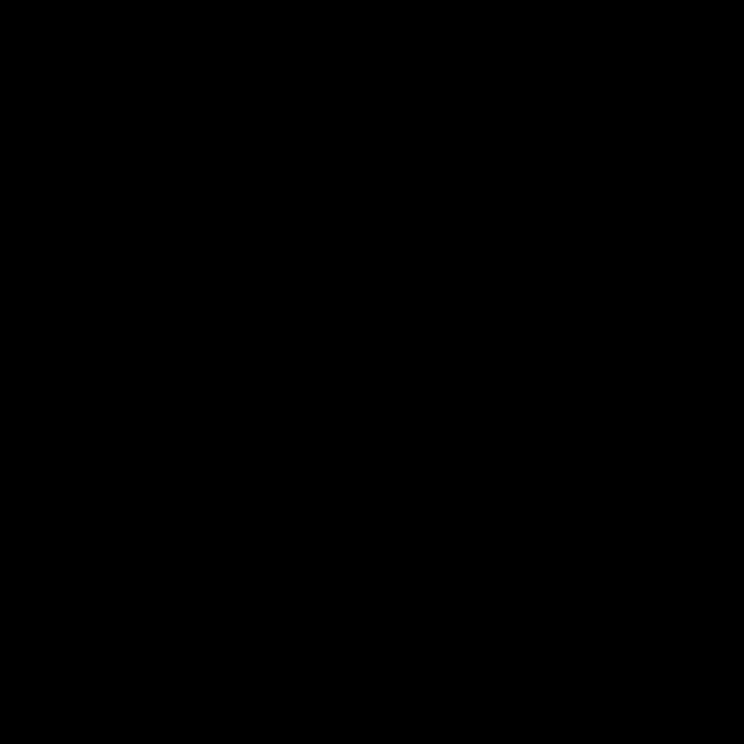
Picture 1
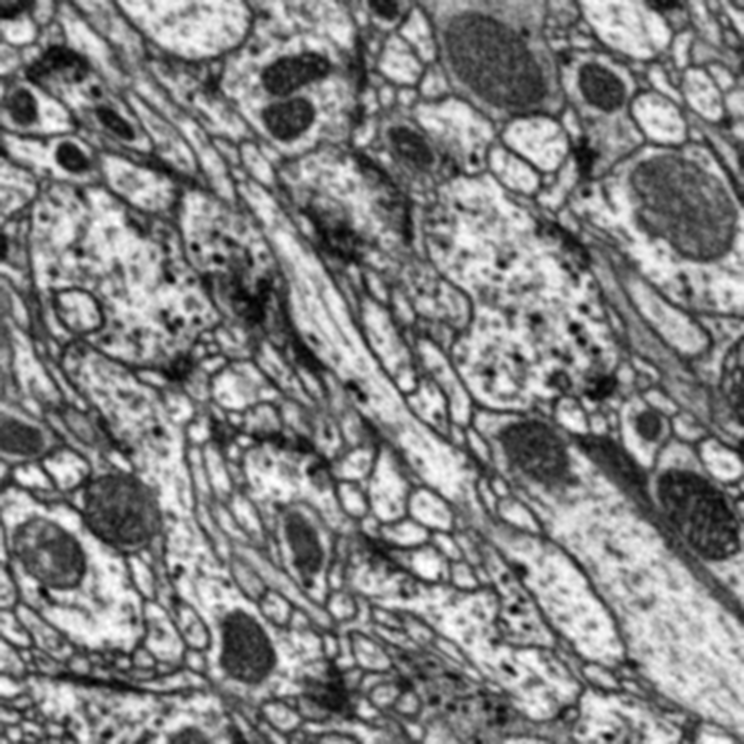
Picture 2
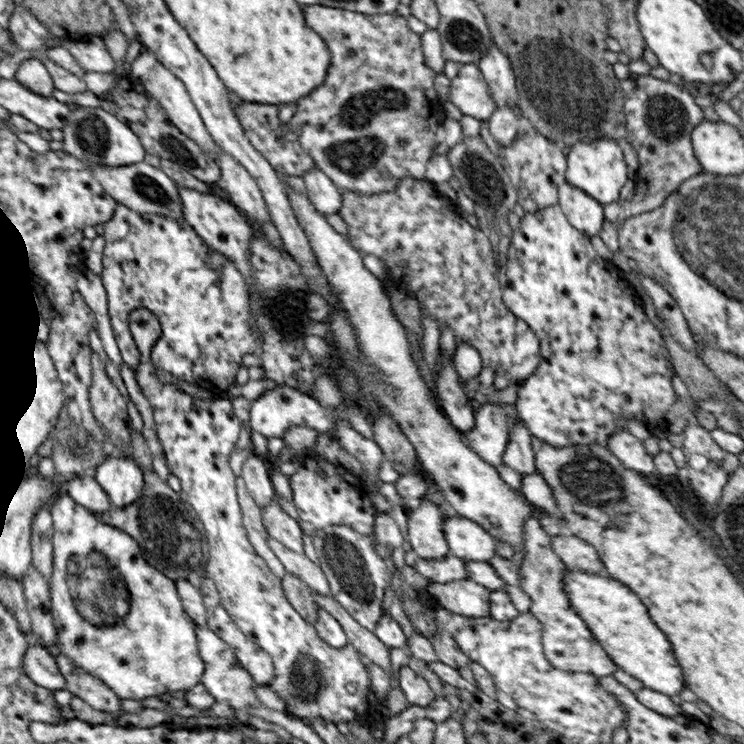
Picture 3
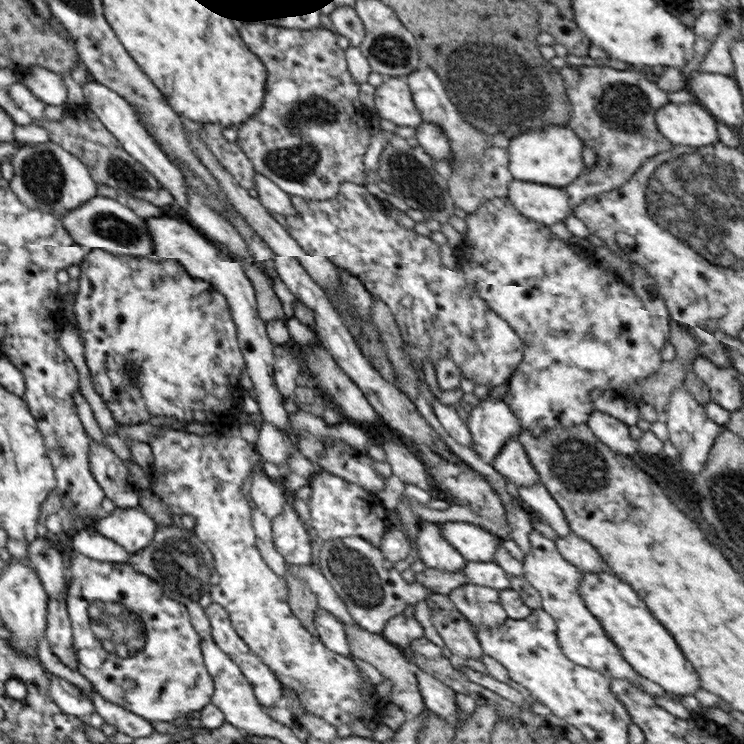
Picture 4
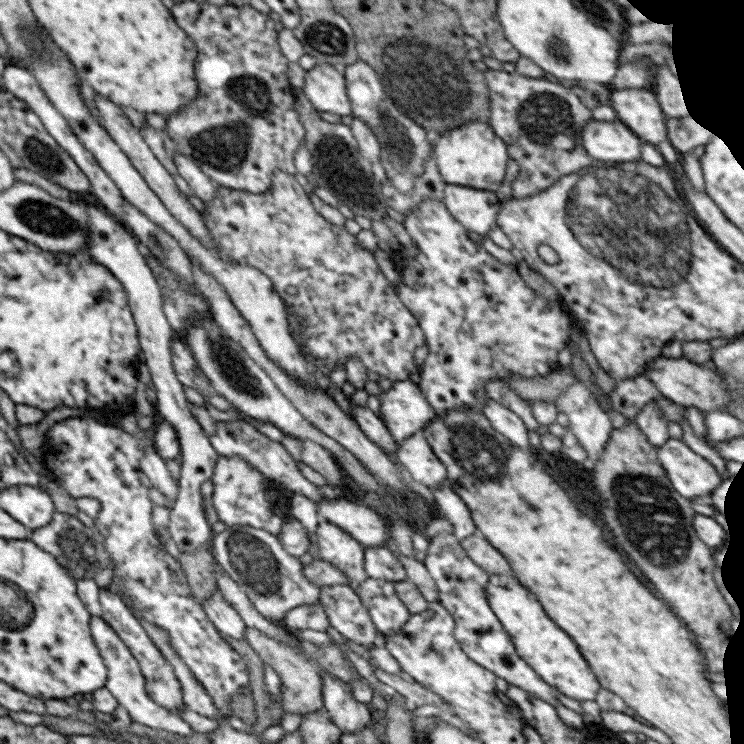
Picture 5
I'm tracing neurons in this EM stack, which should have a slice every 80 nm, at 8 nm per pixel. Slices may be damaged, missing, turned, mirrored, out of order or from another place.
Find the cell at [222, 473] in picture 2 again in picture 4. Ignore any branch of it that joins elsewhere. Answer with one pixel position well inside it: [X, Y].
[268, 499]

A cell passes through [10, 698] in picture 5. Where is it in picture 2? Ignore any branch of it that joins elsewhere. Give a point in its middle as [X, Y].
[52, 642]

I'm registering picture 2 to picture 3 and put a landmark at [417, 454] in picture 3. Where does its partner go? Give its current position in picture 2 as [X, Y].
[371, 422]

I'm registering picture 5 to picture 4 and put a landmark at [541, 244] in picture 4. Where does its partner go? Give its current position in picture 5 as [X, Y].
[467, 247]

